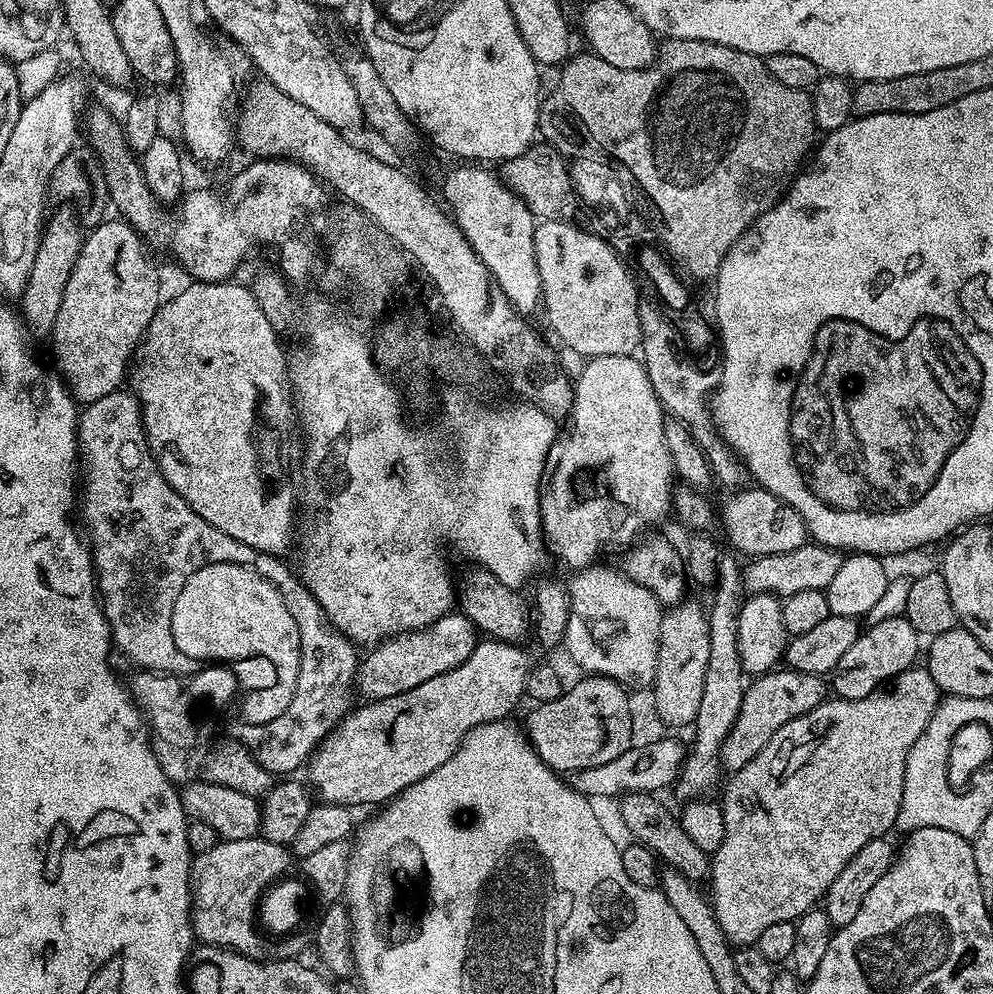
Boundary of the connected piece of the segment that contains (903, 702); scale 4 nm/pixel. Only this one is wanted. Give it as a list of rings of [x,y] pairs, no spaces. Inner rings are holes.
[[[927,667],[907,668],[905,672],[898,674],[887,684],[866,694],[866,698],[857,700],[828,698],[814,710],[794,718],[794,722],[786,722],[786,726],[782,726],[782,730],[778,730],[778,734],[774,734],[774,738],[770,738],[770,742],[766,742],[766,746],[760,751],[758,758],[754,758],[754,762],[742,766],[742,770],[731,773],[732,781],[729,782],[728,789],[724,792],[724,800],[722,799],[726,834],[722,838],[722,846],[718,846],[718,850],[711,853],[710,856],[712,909],[729,942],[736,946],[755,945],[762,930],[774,926],[774,922],[786,922],[787,920],[794,922],[802,914],[809,912],[811,908],[817,907],[823,901],[834,878],[838,878],[838,874],[842,874],[842,870],[846,870],[850,858],[854,858],[854,854],[858,854],[858,850],[862,850],[862,846],[866,846],[866,842],[884,836],[888,834],[888,831],[891,833],[895,829],[898,806],[902,802],[904,793],[906,758],[910,754],[910,746],[914,746],[914,742],[918,742],[922,730],[926,730],[926,722],[930,722],[936,705],[940,703],[941,699],[940,687],[936,685],[934,678],[930,678]]]

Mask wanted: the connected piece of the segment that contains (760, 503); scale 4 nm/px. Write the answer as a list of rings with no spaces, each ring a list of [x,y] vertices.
[[[752,486],[729,496],[732,497],[725,502],[720,516],[724,519],[724,532],[728,535],[729,542],[737,548],[735,551],[741,557],[786,554],[786,550],[798,550],[798,546],[809,539],[808,529],[804,527],[800,515],[766,489]]]

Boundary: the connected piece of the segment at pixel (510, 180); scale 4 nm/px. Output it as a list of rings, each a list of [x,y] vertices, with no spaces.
[[[538,142],[527,149],[524,155],[505,161],[500,169],[501,179],[516,196],[527,203],[527,208],[539,221],[573,221],[580,212],[579,196],[572,184],[571,171],[563,155],[547,142]]]

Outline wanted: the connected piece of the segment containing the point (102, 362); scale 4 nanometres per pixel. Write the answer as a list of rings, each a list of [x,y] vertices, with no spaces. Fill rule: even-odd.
[[[115,219],[98,225],[93,232],[89,231],[85,235],[80,257],[78,262],[74,262],[74,270],[70,270],[70,282],[66,282],[62,306],[58,306],[58,318],[50,333],[50,340],[53,340],[52,352],[56,355],[55,367],[64,377],[68,391],[84,406],[117,391],[123,385],[120,384],[123,380],[125,383],[138,345],[162,303],[160,280],[148,257],[149,249],[144,237],[123,219]]]

